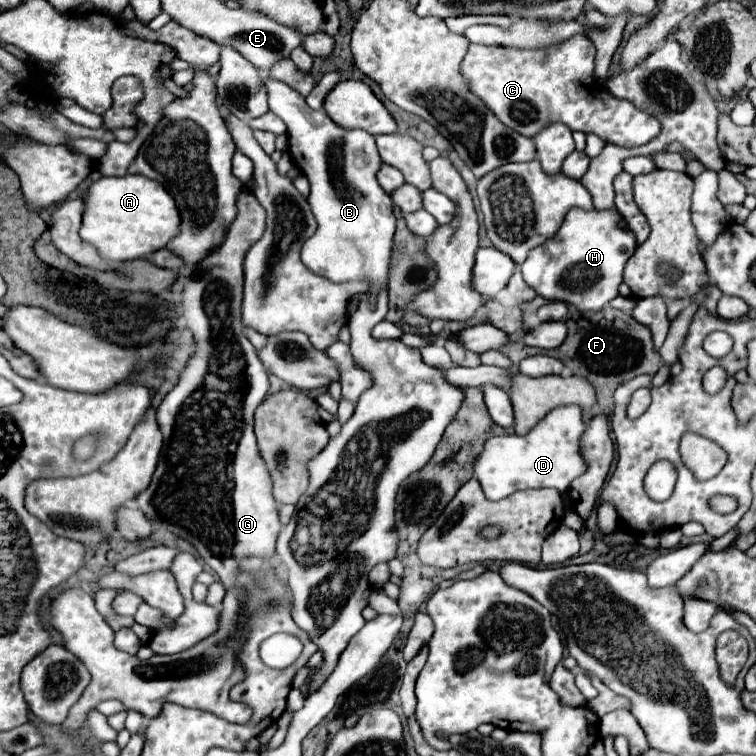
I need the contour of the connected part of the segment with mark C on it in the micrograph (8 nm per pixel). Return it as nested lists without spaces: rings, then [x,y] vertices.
[[[574,35],[566,41],[560,41],[558,45],[548,45],[542,49],[488,47],[472,43],[462,61],[462,75],[468,79],[470,91],[478,95],[504,125],[526,137],[534,137],[544,127],[556,121],[566,123],[572,131],[594,133],[608,145],[638,147],[658,137],[660,121],[656,121],[656,117],[652,117],[644,109],[636,109],[630,101],[612,97],[612,93],[608,93],[606,89],[606,83],[594,77],[594,55],[594,43],[584,35]]]

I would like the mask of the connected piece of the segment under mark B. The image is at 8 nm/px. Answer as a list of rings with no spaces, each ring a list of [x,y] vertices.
[[[264,79],[264,85],[268,89],[270,111],[288,127],[288,151],[294,165],[310,181],[308,203],[318,221],[318,229],[302,245],[302,263],[334,283],[366,279],[370,309],[374,309],[376,295],[388,289],[392,237],[396,231],[392,199],[376,179],[382,165],[376,141],[362,129],[342,129],[324,111],[308,109],[304,97],[292,87],[276,79]]]

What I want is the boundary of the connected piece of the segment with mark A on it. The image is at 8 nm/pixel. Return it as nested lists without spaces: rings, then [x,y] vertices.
[[[124,175],[124,177],[102,177],[92,183],[84,197],[84,227],[80,227],[80,237],[92,243],[98,253],[112,263],[126,263],[134,259],[146,259],[148,255],[164,249],[170,237],[180,233],[180,211],[172,201],[172,195],[160,185],[160,181],[148,179],[144,175]]]

